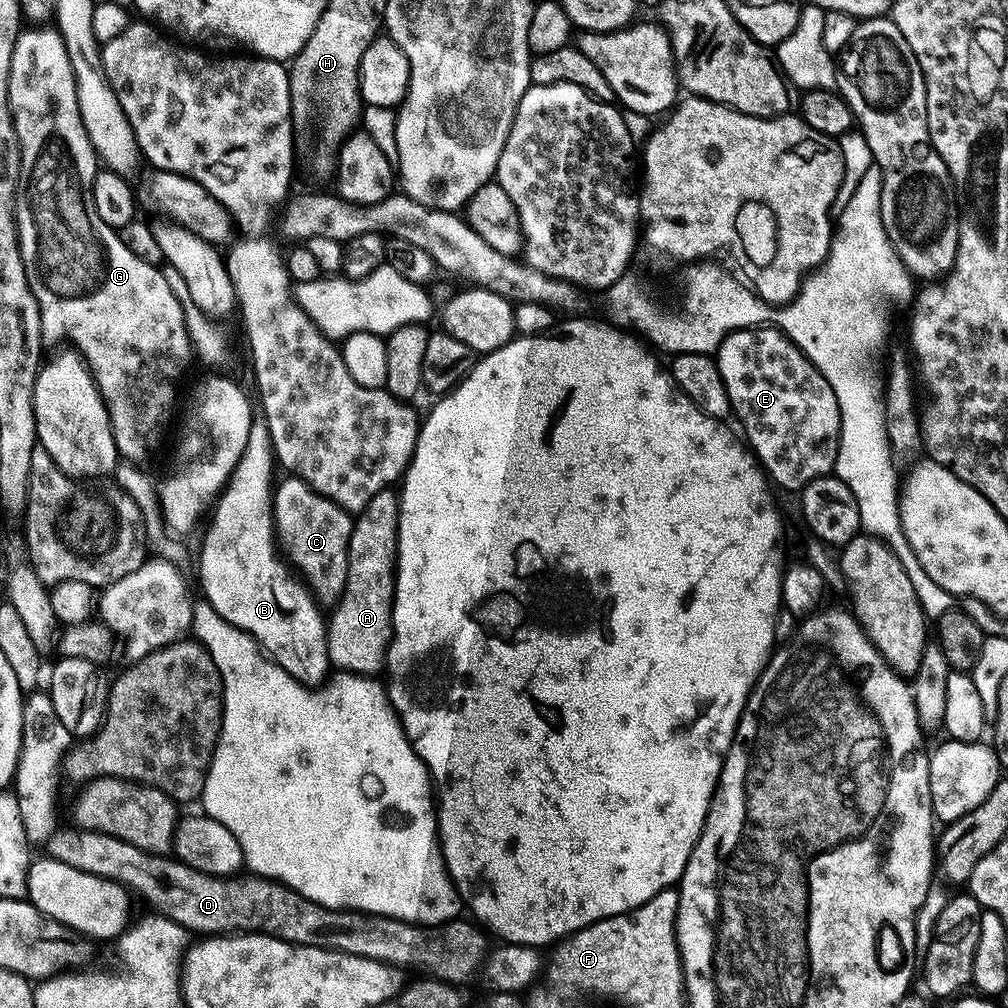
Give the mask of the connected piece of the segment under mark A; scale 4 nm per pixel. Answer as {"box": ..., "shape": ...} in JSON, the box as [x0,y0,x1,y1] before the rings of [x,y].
{"box":[326,488,399,676],"shape":[[[384,488],[355,517],[348,539],[348,569],[344,593],[326,620],[328,658],[339,671],[372,676],[381,671],[392,640],[392,594],[396,588],[396,534],[399,495]]]}

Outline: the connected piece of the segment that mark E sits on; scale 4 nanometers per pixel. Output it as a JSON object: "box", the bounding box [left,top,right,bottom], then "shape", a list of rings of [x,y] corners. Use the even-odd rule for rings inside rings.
{"box":[714,326,840,494],"shape":[[[753,326],[731,332],[714,353],[726,394],[732,403],[734,416],[740,419],[744,427],[743,439],[770,477],[773,485],[785,488],[793,494],[799,493],[810,482],[829,475],[835,469],[840,445],[840,411],[838,398],[830,390],[830,382],[790,342],[775,326]]]}

